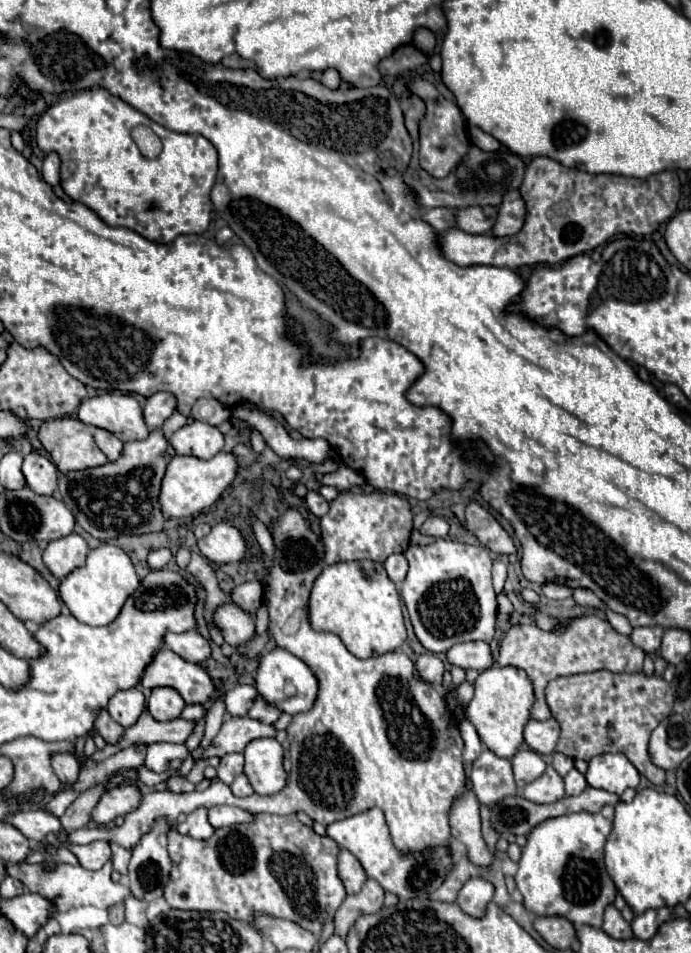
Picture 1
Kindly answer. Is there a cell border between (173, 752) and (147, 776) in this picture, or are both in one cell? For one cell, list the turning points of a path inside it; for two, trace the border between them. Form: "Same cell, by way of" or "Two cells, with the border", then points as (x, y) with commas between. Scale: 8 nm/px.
Two cells, with the border (145, 764), (145, 767), (148, 767), (149, 769), (151, 769), (151, 771), (155, 771), (155, 773), (165, 773), (170, 769), (179, 770)

